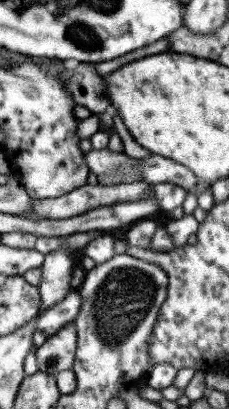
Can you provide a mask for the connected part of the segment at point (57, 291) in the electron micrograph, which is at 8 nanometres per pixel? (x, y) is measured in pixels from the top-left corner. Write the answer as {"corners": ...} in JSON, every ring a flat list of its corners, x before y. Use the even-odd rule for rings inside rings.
{"corners":[[58,248,43,255,41,263,42,275,37,288,39,291,39,314,50,306,55,306,68,292,71,286,72,270,74,268,72,248]]}

